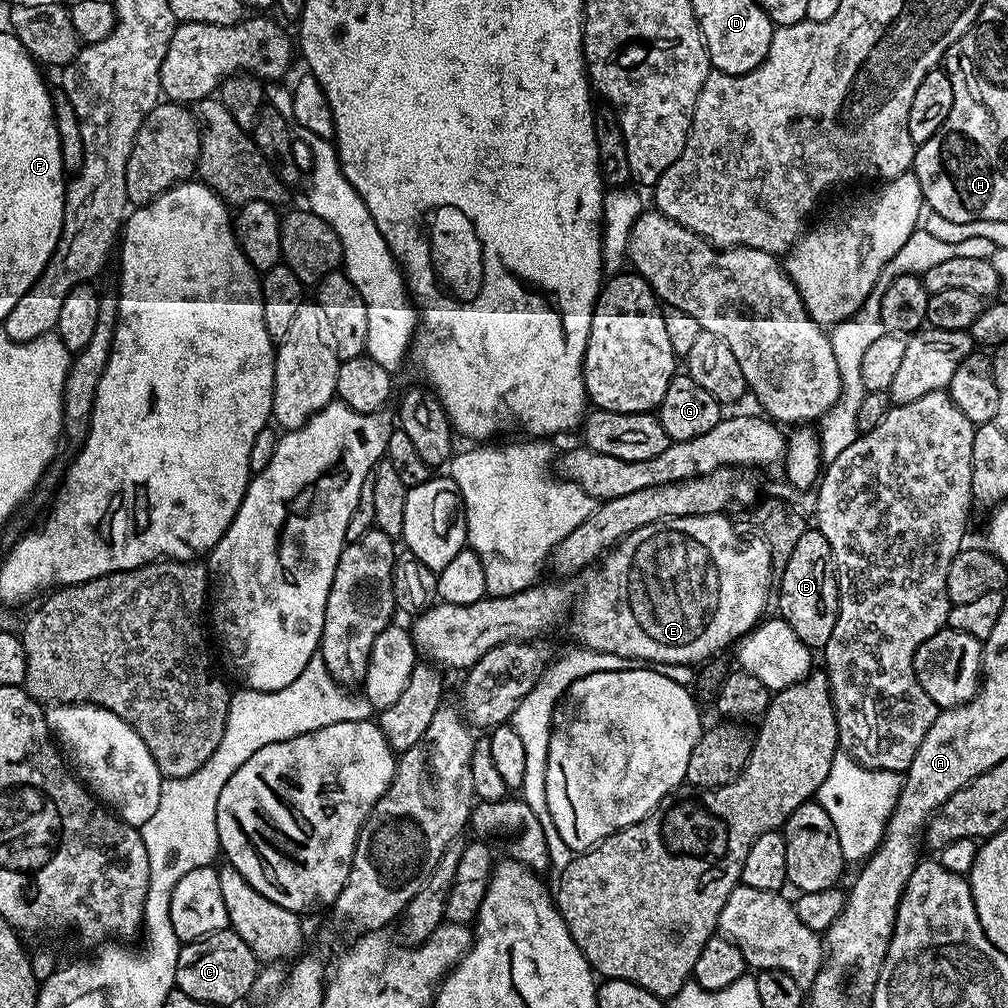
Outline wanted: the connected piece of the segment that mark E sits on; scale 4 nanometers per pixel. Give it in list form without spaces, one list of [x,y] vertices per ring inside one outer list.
[[[724,514],[714,516],[672,516],[669,520],[650,522],[646,526],[642,526],[630,533],[625,540],[621,540],[615,548],[611,549],[599,563],[595,566],[589,566],[579,573],[578,578],[564,578],[556,582],[560,584],[548,584],[545,588],[533,586],[521,592],[516,592],[512,596],[488,596],[485,599],[475,600],[469,604],[437,602],[431,608],[419,613],[413,619],[416,621],[410,624],[414,646],[417,653],[425,661],[431,662],[441,669],[460,668],[459,670],[467,670],[474,667],[478,662],[478,658],[482,658],[482,654],[494,650],[494,646],[509,644],[512,640],[531,641],[533,638],[536,638],[539,632],[544,632],[547,628],[552,628],[555,624],[562,623],[572,612],[572,632],[580,639],[577,641],[583,647],[593,648],[596,652],[618,654],[637,662],[651,662],[656,666],[667,666],[670,664],[691,664],[696,666],[701,662],[711,661],[715,657],[712,656],[715,652],[722,651],[727,644],[729,646],[735,645],[741,636],[747,636],[757,624],[761,623],[764,616],[764,603],[766,602],[768,587],[773,583],[771,552],[768,549],[767,542],[763,538],[739,540],[736,537],[735,526],[726,517],[727,515]]]

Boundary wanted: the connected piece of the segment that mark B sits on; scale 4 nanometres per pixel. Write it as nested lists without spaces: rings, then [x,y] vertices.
[[[807,530],[790,555],[785,573],[778,583],[781,594],[779,615],[795,630],[807,648],[823,649],[834,634],[834,622],[838,618],[840,591],[836,581],[836,563],[832,560],[830,542],[819,530]]]

